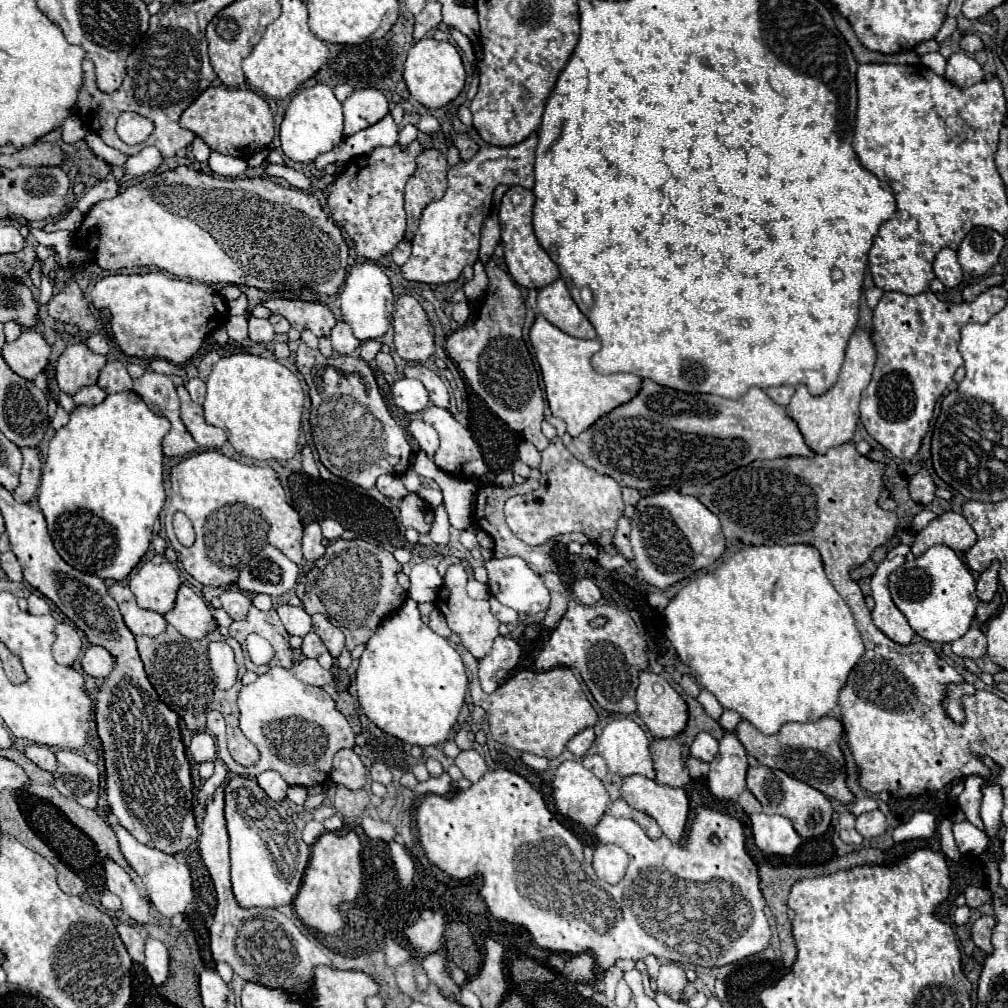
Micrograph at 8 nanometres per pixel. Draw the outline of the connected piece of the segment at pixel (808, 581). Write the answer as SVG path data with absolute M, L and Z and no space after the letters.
M810 544L744 546L742 550L732 554L726 562L722 562L716 570L704 572L698 578L694 578L692 582L688 582L670 600L670 604L664 608L662 616L664 616L664 624L666 624L666 628L664 628L666 638L670 640L674 650L678 652L680 660L690 668L690 674L696 678L696 682L702 688L706 688L708 692L712 692L726 710L738 712L744 720L754 724L766 736L776 734L782 728L782 724L786 724L786 722L808 722L808 720L814 722L814 720L826 716L838 704L838 692L840 692L840 688L846 684L846 678L848 678L850 670L856 666L856 662L864 654L864 644L862 644L860 632L856 630L852 612L850 612L848 604L844 602L844 598L836 592L836 588L828 580L824 568L822 568L820 552L814 546L810 546Z

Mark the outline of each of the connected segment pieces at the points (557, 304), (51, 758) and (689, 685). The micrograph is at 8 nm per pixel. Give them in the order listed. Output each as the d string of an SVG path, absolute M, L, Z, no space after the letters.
M562 278L538 292L538 310L550 324L574 338L596 338L594 326L578 310Z
M28 744L24 748L24 754L42 770L54 772L56 770L56 756L54 750L48 746L40 746L40 744Z
M689 674L683 675L682 680L680 681L680 685L689 696L694 698L698 697L700 688Z

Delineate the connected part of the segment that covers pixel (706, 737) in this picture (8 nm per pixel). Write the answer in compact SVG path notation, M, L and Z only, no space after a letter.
M698 734L696 740L690 746L690 754L694 758L704 760L704 762L712 762L714 756L716 756L716 752L718 752L718 744L720 742L714 736L710 736L710 734Z

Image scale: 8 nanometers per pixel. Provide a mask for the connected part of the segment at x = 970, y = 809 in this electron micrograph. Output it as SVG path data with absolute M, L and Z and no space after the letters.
M980 776L964 778L964 792L958 796L958 808L976 828L984 830L984 822L980 820L980 796L982 796L980 784L984 784Z

